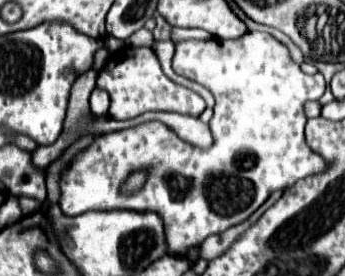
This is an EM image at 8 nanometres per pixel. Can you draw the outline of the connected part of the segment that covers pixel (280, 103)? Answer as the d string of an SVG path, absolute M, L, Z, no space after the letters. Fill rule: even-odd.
M245 33L239 39L223 41L181 41L175 45L173 67L179 75L203 83L215 97L215 115L209 123L213 133L213 145L209 149L197 149L191 143L179 139L163 123L143 123L117 133L101 135L91 147L75 155L73 163L61 179L61 211L69 217L87 211L109 211L109 209L133 209L133 211L155 211L167 231L169 255L183 257L187 249L199 247L205 237L213 233L223 233L225 229L245 221L253 211L257 211L267 197L277 189L287 189L303 177L319 175L327 171L329 163L313 153L303 137L307 123L305 103L315 101L325 93L325 79L321 73L307 75L295 63L285 45L273 39L269 33ZM117 165L145 165L149 169L149 179L145 187L131 195L117 195Z

